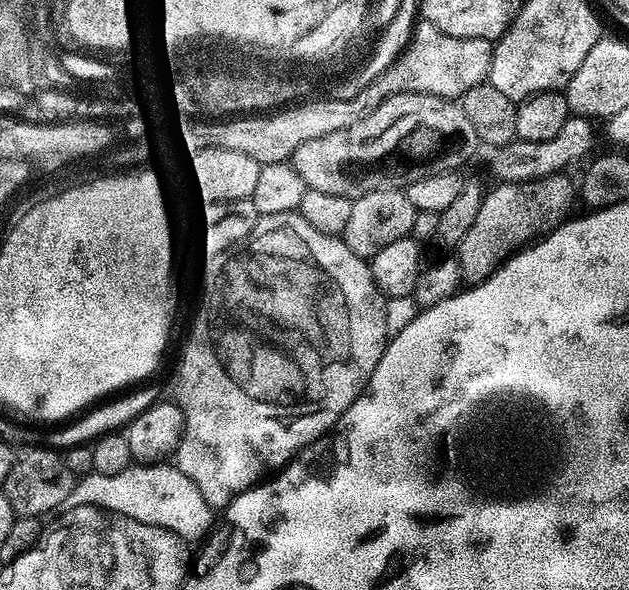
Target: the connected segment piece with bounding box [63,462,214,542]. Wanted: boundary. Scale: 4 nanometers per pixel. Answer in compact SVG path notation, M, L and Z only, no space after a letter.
M136 462L118 474L102 474L94 470L89 476L81 476L63 505L65 509L78 506L104 508L107 512L134 518L134 522L165 528L185 542L203 541L212 528L214 515L214 509L202 496L202 490L198 490L198 486L194 486L194 482L190 482L190 478L186 478L186 474L182 474L172 462Z

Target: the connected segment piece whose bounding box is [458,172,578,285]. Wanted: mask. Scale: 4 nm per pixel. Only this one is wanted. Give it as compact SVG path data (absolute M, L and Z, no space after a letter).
M564 172L517 184L500 182L495 186L497 188L492 193L489 191L481 202L470 234L466 234L458 246L458 259L464 269L464 280L469 285L480 284L500 269L512 253L554 231L573 215L572 207L578 204L577 181L572 181Z

